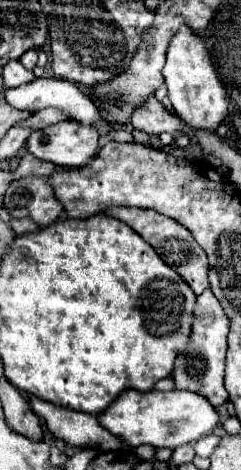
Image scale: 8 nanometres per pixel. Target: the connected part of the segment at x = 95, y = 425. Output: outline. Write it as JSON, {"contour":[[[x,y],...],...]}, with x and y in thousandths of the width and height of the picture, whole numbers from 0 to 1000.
{"contour":[[[104,838],[104,847],[120,851],[120,864],[137,868],[137,877],[187,894],[203,919],[228,932],[270,936],[320,953],[411,949],[427,962],[502,953],[502,936],[469,932],[469,923],[419,911],[402,889],[369,881],[320,881],[311,872],[253,872],[253,864],[170,855],[129,838]]]}

